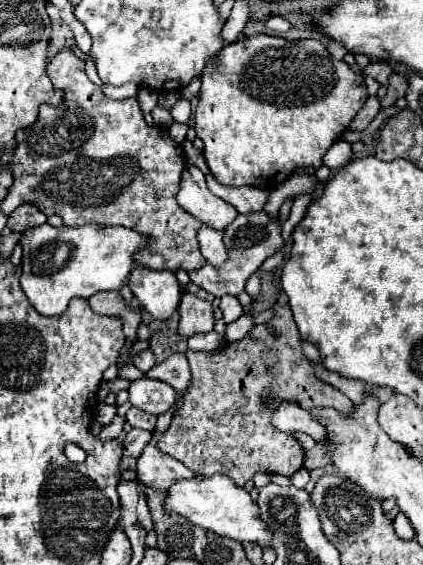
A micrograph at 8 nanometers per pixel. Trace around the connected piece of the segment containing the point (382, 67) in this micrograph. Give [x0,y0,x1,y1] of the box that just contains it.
[361,62,393,86]

